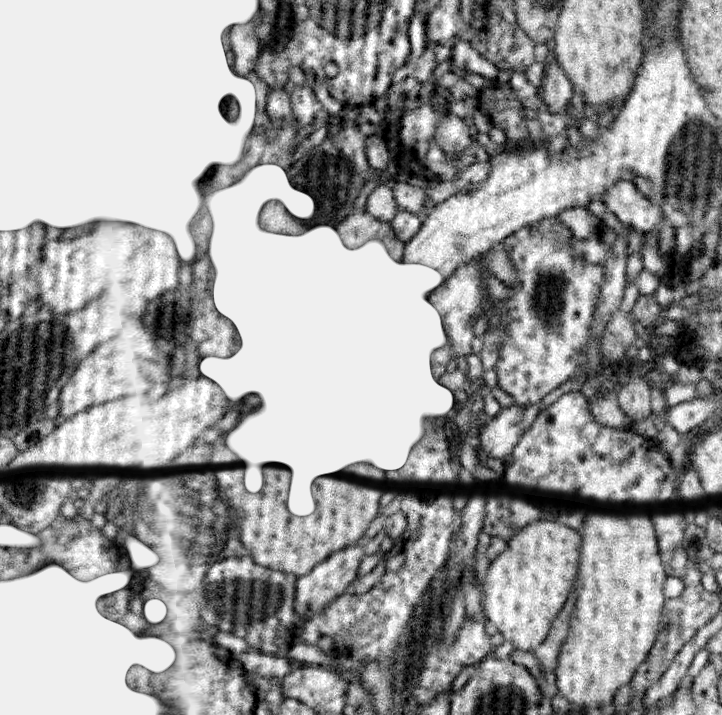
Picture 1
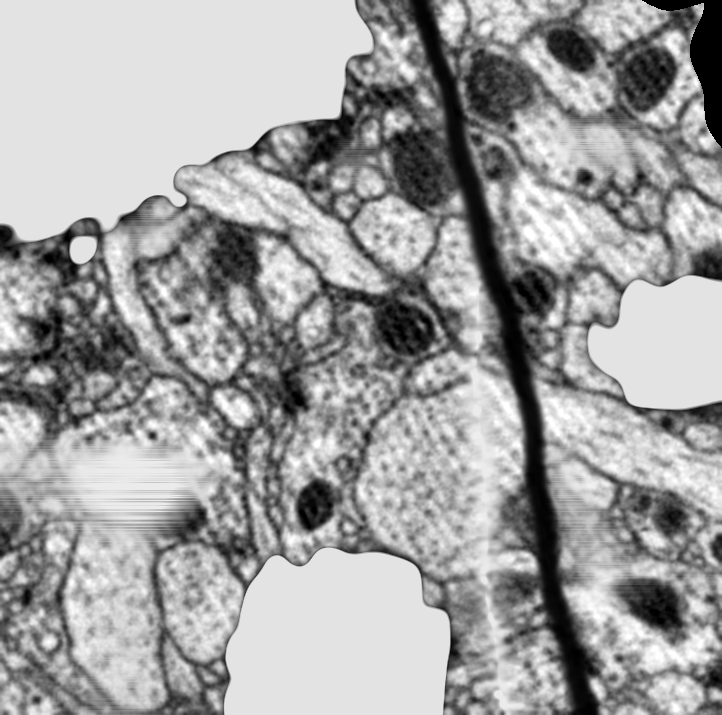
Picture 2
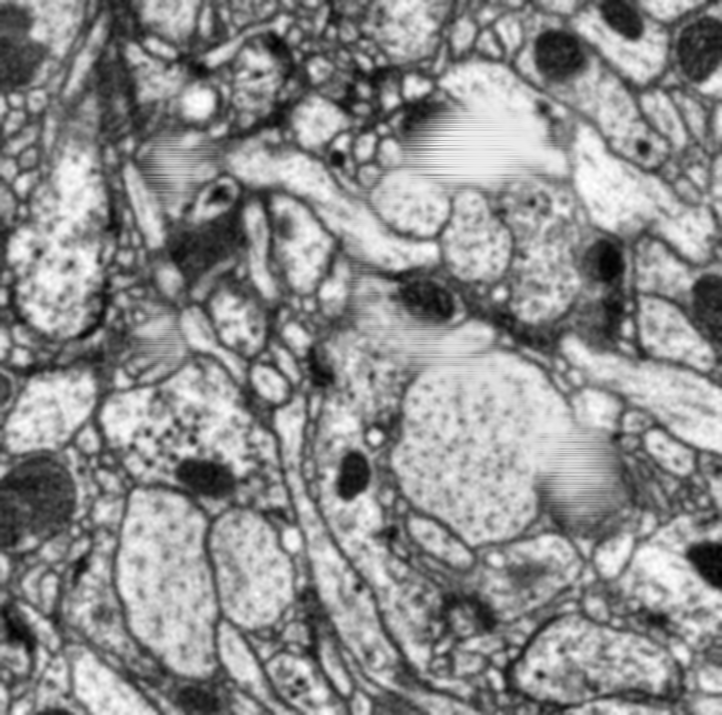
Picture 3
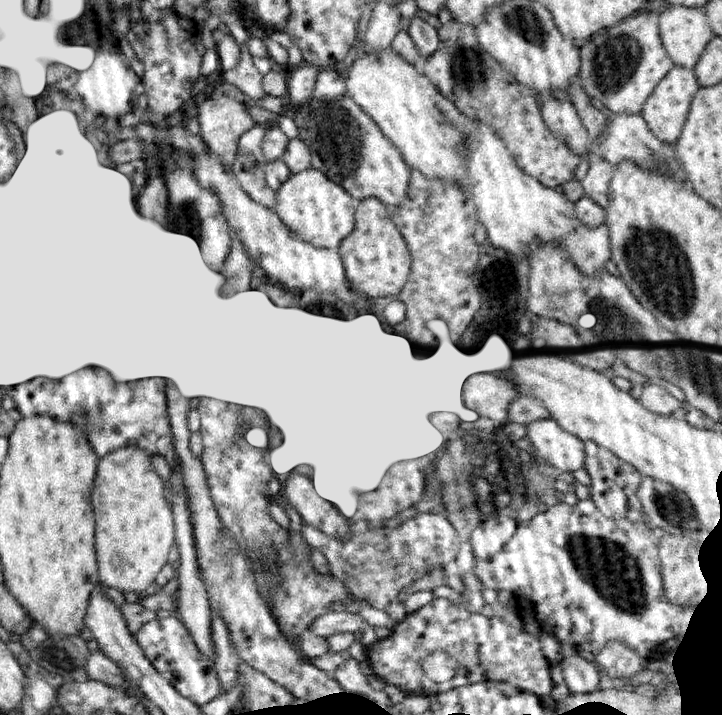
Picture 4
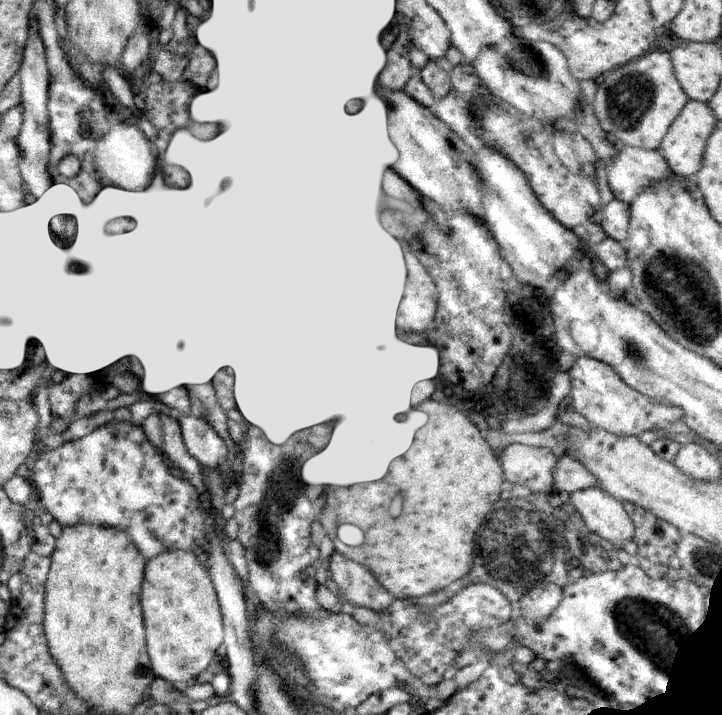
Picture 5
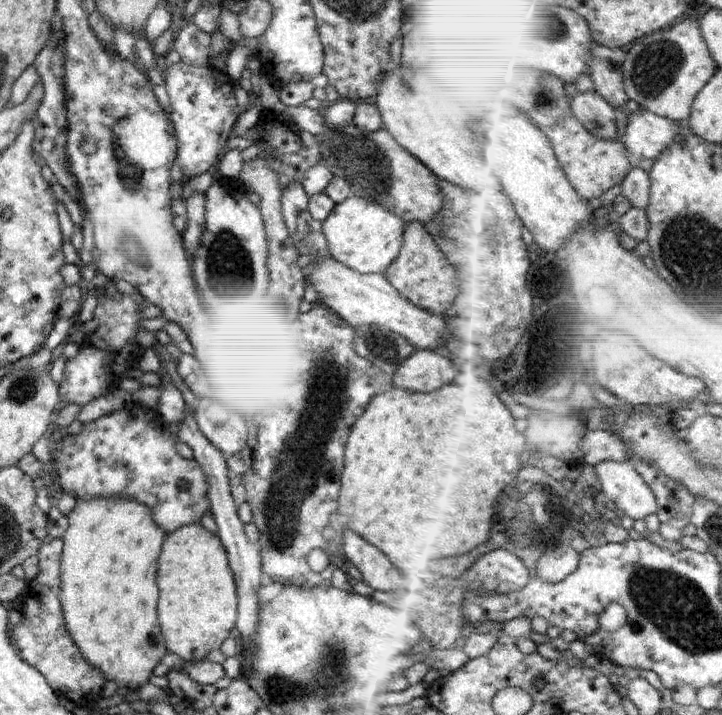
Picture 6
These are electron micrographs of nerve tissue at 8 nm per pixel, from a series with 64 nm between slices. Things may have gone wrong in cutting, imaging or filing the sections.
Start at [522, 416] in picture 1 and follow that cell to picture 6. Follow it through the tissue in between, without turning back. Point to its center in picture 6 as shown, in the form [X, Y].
[224, 426]

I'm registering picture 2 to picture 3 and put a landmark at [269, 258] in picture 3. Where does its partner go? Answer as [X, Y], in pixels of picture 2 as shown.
[241, 285]

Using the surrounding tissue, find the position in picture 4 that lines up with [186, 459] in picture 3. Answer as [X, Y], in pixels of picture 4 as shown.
[74, 395]

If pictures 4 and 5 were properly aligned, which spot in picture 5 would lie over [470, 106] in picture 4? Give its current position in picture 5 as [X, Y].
[489, 146]

